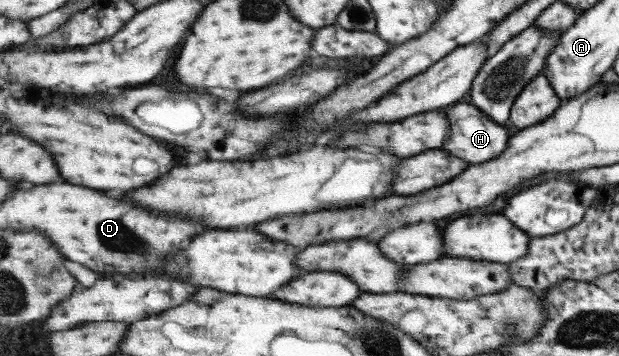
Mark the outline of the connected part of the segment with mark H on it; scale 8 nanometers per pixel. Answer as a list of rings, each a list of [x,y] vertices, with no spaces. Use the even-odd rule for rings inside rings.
[[[458,102],[455,105],[445,107],[449,111],[451,125],[451,136],[447,138],[445,150],[450,151],[471,164],[481,164],[497,158],[507,146],[509,146],[509,132],[499,123],[493,122],[483,111],[479,110],[476,105]]]

